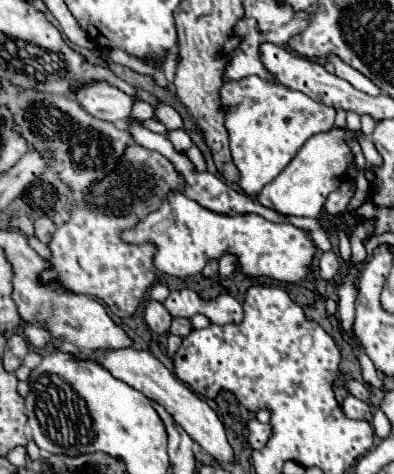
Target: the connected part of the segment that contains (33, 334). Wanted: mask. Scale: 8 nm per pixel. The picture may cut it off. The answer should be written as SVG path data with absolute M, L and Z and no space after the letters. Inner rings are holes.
M24 323L24 335L34 347L46 347L52 341L52 333L48 331L48 327L36 323Z

